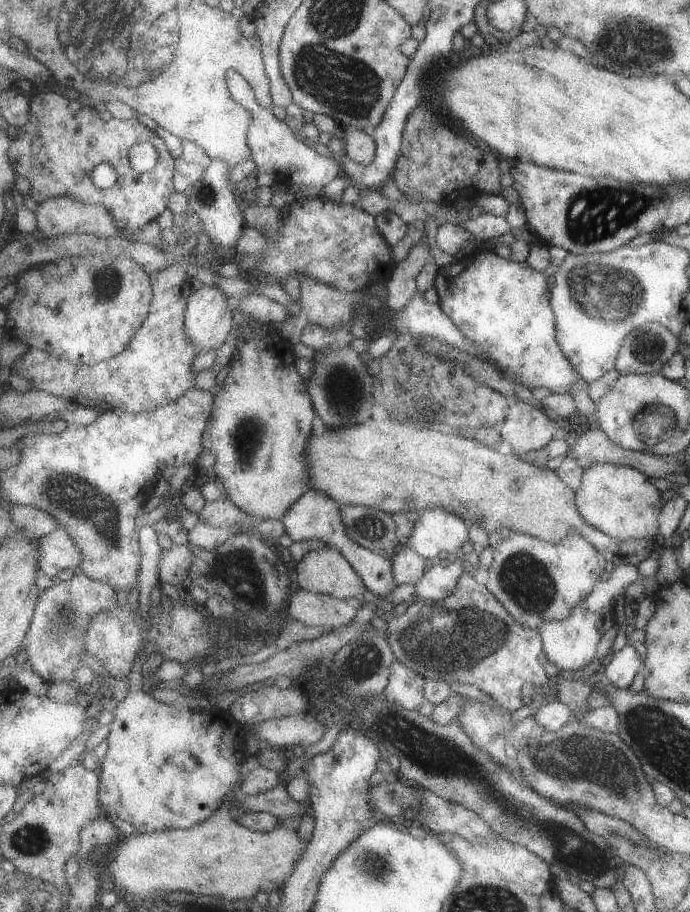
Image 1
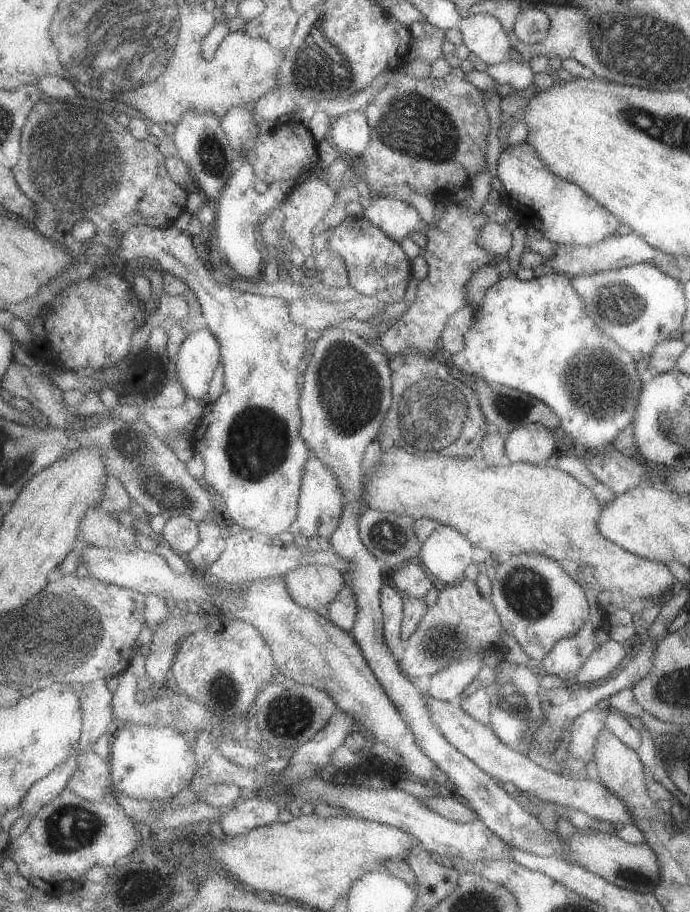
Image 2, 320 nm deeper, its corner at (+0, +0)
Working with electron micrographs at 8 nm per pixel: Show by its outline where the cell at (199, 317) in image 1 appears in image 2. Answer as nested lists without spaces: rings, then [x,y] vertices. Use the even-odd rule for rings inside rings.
[[[209,328],[189,334],[180,345],[175,362],[187,397],[201,401],[209,392],[215,368],[222,363],[217,336]]]

